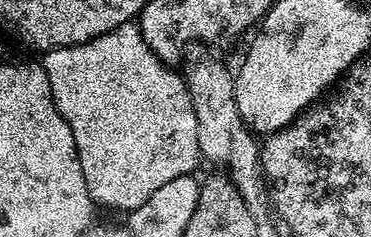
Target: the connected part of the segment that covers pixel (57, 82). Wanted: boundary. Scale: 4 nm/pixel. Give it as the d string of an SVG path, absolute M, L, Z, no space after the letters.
M130 21L95 37L86 43L80 43L74 47L54 47L52 51L44 52L43 66L47 73L47 81L51 81L51 93L63 121L71 125L71 137L75 137L75 149L79 157L79 165L83 169L83 181L87 181L87 189L92 197L94 204L105 207L114 207L117 211L128 213L137 207L142 207L145 202L167 181L175 181L175 177L180 175L193 175L196 172L197 163L201 159L199 149L199 137L197 136L197 122L195 121L195 105L191 105L191 93L186 85L184 78L176 75L174 68L168 63L164 63L143 41L143 33L136 22Z

